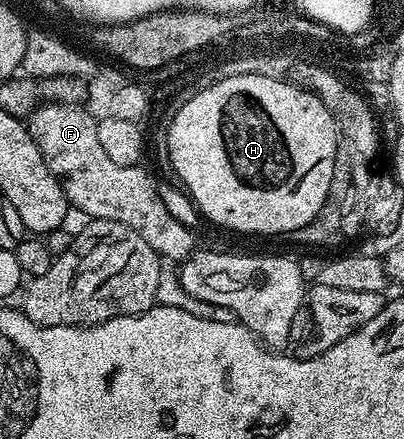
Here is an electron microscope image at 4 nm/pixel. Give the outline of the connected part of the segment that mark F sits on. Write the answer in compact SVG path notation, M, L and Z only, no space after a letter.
M44 103L27 118L28 133L36 140L50 171L58 179L73 210L81 209L85 218L104 217L108 221L126 223L165 262L183 263L197 248L192 233L168 210L160 198L150 174L140 165L118 167L102 148L96 130L97 118L91 117L79 104Z

